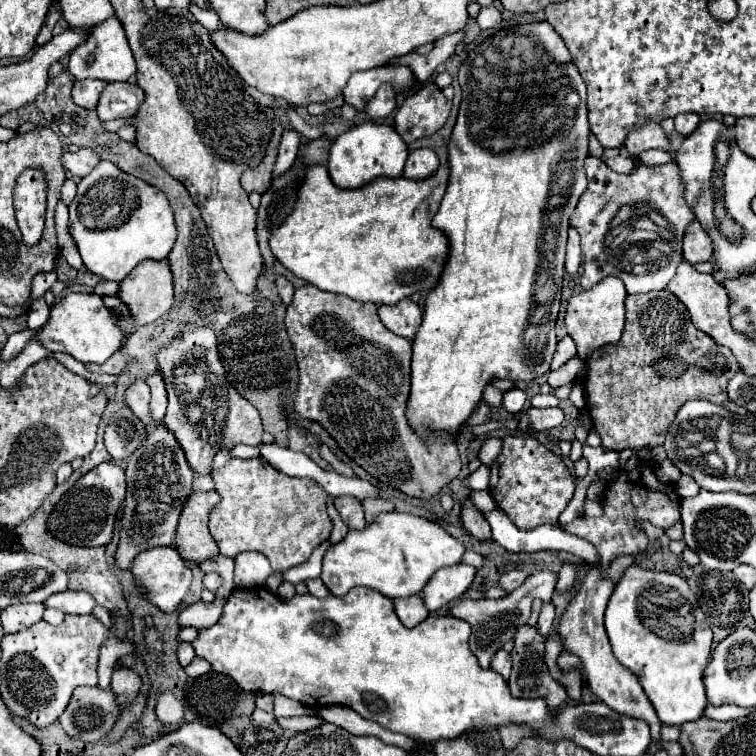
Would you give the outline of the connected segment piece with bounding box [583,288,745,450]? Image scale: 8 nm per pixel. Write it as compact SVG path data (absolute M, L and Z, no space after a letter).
M667 288L659 292L633 294L625 300L627 322L619 342L605 344L591 352L587 358L587 376L583 380L587 392L587 406L593 420L593 430L601 436L607 450L641 450L653 448L665 442L667 428L675 420L679 408L689 400L707 400L721 404L731 412L745 412L735 406L727 396L729 380L741 370L731 350L719 346L711 336L697 330L689 318L687 308Z

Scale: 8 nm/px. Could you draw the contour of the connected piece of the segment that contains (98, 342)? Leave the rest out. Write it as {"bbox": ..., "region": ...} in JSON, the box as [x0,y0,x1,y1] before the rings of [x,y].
{"bbox":[39,294,125,364],"region":[[[67,294],[61,302],[51,306],[51,316],[45,328],[39,332],[41,344],[49,352],[65,352],[75,360],[87,364],[103,364],[109,360],[123,344],[125,330],[121,328],[121,320],[103,304],[97,294]]]}

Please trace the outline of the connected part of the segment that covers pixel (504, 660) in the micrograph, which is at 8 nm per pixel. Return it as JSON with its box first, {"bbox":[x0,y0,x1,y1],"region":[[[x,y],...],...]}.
{"bbox":[491,650,511,680],"region":[[[497,650],[495,656],[493,656],[493,660],[491,660],[491,668],[493,668],[495,672],[499,672],[499,674],[507,680],[509,674],[511,674],[511,656],[509,656],[509,652]]]}

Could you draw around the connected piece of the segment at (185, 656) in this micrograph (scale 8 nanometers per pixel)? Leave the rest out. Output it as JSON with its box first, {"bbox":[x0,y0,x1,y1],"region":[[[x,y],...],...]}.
{"bbox":[177,642,195,666],"region":[[[181,642],[179,644],[179,650],[177,650],[177,656],[179,656],[179,662],[183,666],[187,666],[193,658],[195,658],[195,652],[193,652],[193,646],[189,642]]]}

